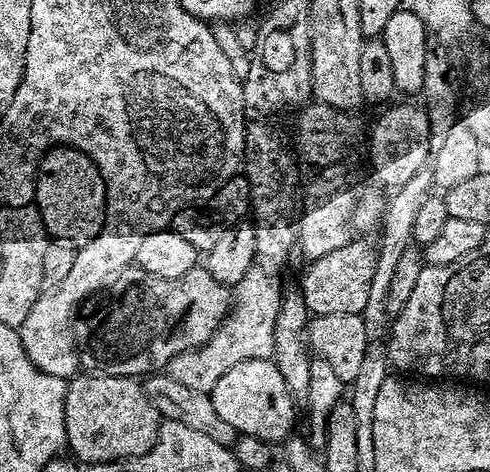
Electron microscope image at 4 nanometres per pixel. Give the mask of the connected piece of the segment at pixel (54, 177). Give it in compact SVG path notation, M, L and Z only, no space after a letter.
M55 145L42 156L38 165L34 203L53 238L85 241L100 233L106 220L106 182L84 152Z

